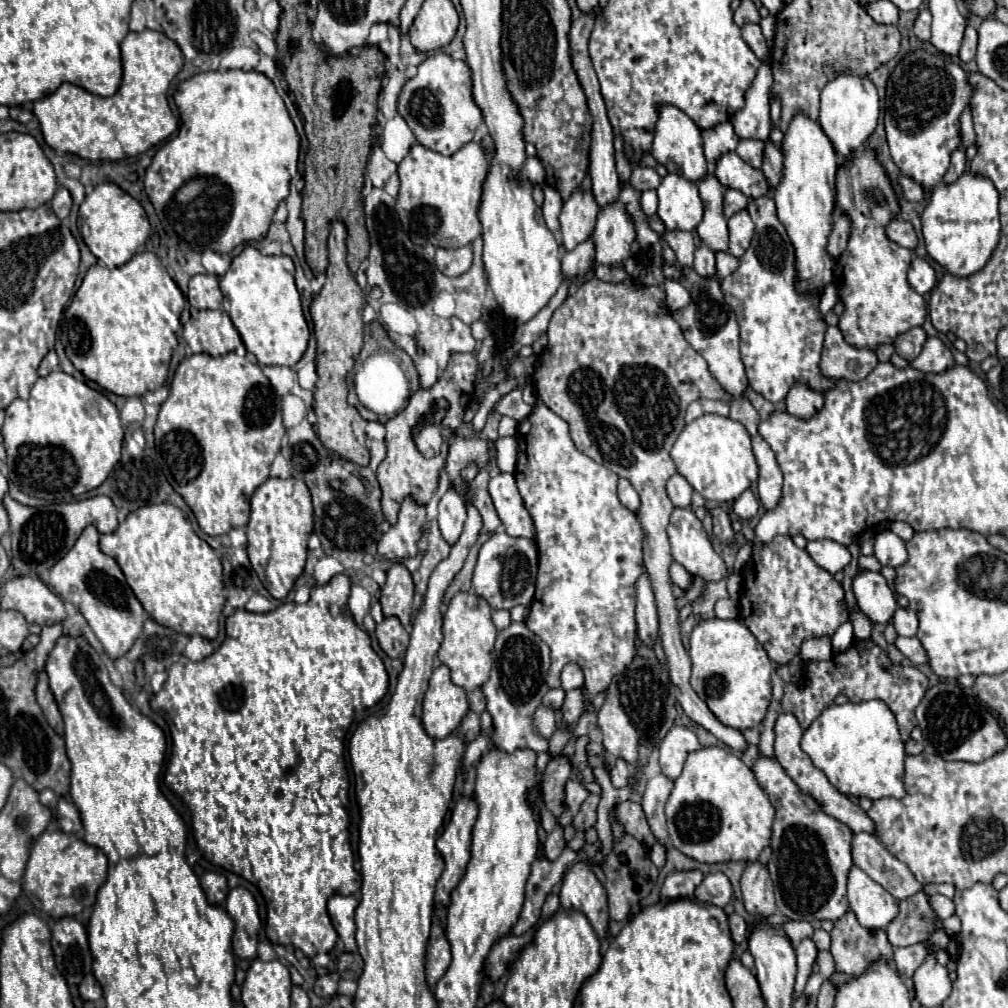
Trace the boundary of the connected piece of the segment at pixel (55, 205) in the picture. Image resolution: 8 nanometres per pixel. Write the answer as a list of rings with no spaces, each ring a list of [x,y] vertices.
[[[59,186],[57,192],[55,192],[55,196],[53,196],[53,200],[49,202],[49,206],[57,214],[57,218],[61,218],[61,220],[67,218],[69,210],[71,210],[71,194],[69,194],[69,190],[63,188],[63,186]]]

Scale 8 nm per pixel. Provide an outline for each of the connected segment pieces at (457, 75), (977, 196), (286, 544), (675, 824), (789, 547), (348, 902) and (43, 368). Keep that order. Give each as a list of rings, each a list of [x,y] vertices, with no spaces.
[[[437,52],[419,64],[417,76],[409,78],[399,94],[397,110],[413,130],[419,144],[443,156],[451,156],[465,146],[473,138],[475,128],[483,122],[481,110],[471,96],[469,66],[463,60],[455,60],[443,52]]]
[[[963,172],[953,184],[939,184],[921,216],[927,254],[955,276],[981,270],[999,240],[999,192],[989,178]]]
[[[269,478],[251,498],[251,518],[247,524],[247,554],[253,570],[267,592],[283,600],[303,572],[307,558],[307,540],[313,532],[311,494],[303,480]]]
[[[709,746],[689,754],[681,776],[675,780],[665,814],[669,840],[685,856],[707,864],[755,862],[771,842],[775,808],[741,758],[719,746]]]
[[[777,536],[773,542],[763,546],[753,546],[753,556],[745,564],[743,570],[745,592],[741,596],[741,622],[755,634],[755,638],[763,644],[769,658],[775,664],[787,664],[797,652],[803,640],[823,634],[833,634],[835,628],[847,622],[847,604],[845,594],[839,582],[835,582],[833,574],[819,568],[805,550],[797,548],[789,536]]]
[[[335,894],[327,902],[327,912],[331,916],[333,928],[337,930],[339,938],[345,944],[345,952],[357,952],[357,942],[355,942],[355,908],[359,900],[357,896],[341,896]]]
[[[51,350],[43,360],[41,360],[41,364],[39,364],[39,376],[47,376],[49,372],[53,372],[53,370],[57,370],[59,368],[59,362],[57,362],[57,354],[55,354],[55,350]]]

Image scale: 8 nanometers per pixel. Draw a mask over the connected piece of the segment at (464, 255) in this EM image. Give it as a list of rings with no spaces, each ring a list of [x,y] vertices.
[[[471,246],[447,250],[447,248],[437,248],[435,254],[435,266],[445,274],[445,276],[461,276],[471,268],[473,262],[473,252]]]

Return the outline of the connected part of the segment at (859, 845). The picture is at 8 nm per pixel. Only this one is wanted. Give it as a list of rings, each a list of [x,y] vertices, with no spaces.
[[[855,832],[851,846],[855,866],[867,872],[893,898],[905,900],[923,890],[923,886],[915,880],[911,870],[903,862],[893,858],[873,834]]]

